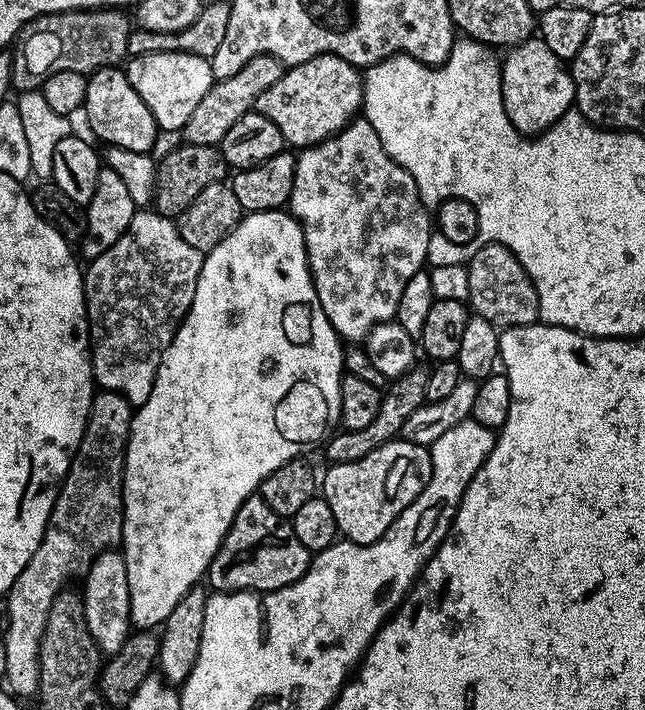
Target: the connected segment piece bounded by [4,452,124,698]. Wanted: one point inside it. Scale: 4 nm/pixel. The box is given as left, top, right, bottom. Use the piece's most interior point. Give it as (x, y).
(87, 519)

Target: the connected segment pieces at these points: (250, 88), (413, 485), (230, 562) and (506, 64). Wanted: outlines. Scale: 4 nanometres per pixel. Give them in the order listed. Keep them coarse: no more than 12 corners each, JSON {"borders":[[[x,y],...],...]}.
{"borders":[[[274,57],[250,58],[215,81],[186,118],[183,143],[219,146],[282,78]],[[394,439],[322,476],[349,541],[371,542],[432,473],[423,444]],[[260,495],[208,567],[212,592],[273,592],[313,553]],[[539,38],[507,49],[510,122],[545,132],[576,99],[571,71]]]}

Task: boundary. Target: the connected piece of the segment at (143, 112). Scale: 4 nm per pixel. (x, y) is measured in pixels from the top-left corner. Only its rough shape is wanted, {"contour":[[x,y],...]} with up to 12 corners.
{"contour":[[123,67],[88,76],[82,116],[105,145],[143,153],[154,114]]}

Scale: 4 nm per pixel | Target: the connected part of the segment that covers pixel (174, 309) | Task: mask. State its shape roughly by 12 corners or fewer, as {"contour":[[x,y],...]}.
{"contour":[[138,210],[87,265],[92,379],[150,398],[204,265]]}

